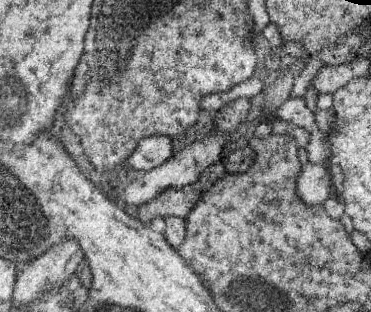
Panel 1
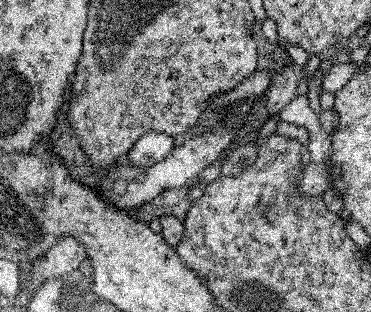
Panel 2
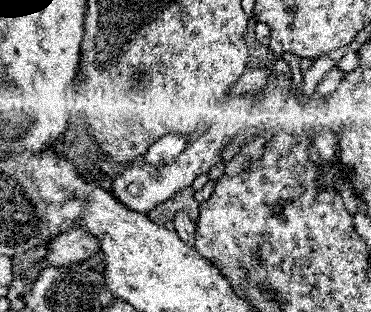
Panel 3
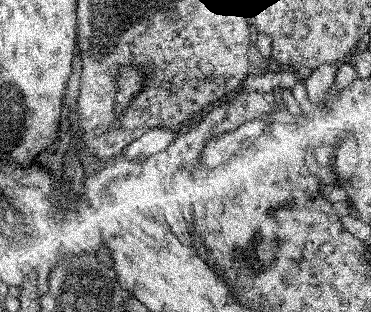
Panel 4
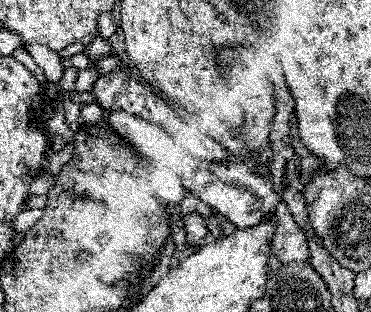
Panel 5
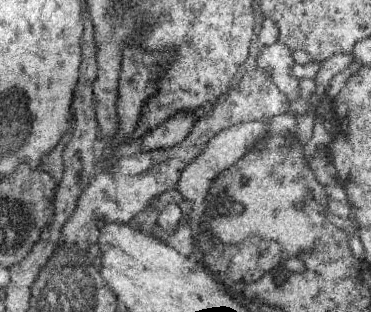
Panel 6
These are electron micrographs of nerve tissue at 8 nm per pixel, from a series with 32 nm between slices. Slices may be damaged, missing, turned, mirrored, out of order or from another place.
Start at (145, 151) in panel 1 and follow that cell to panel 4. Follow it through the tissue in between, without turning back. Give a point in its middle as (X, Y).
(153, 142)

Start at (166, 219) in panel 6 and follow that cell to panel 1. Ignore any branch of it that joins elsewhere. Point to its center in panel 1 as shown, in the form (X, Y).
(176, 228)

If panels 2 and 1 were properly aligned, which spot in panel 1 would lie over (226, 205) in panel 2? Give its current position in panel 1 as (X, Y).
(231, 204)

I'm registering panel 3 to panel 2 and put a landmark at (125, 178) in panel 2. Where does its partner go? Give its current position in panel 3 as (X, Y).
(141, 179)

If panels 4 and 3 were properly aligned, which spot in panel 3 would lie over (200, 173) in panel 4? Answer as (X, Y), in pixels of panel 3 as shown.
(216, 169)

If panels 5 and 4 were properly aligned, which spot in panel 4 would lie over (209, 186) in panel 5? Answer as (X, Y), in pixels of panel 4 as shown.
(144, 179)

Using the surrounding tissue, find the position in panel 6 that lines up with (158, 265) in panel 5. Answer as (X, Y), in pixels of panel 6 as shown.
(206, 257)

